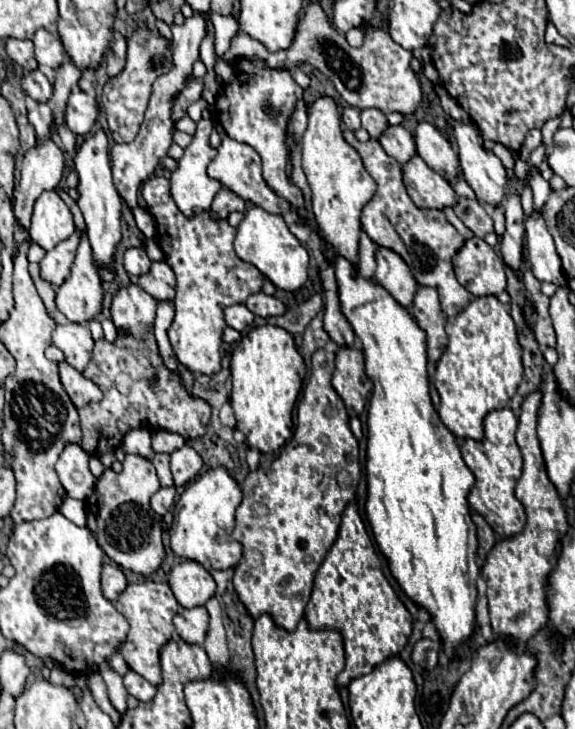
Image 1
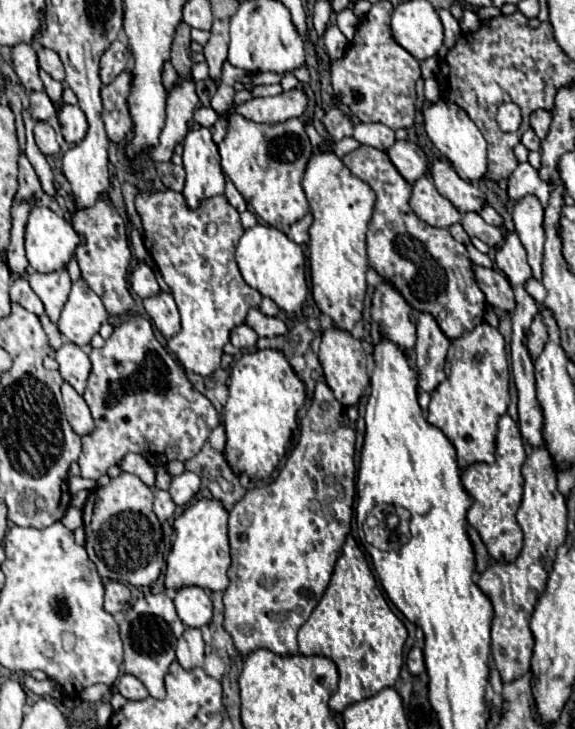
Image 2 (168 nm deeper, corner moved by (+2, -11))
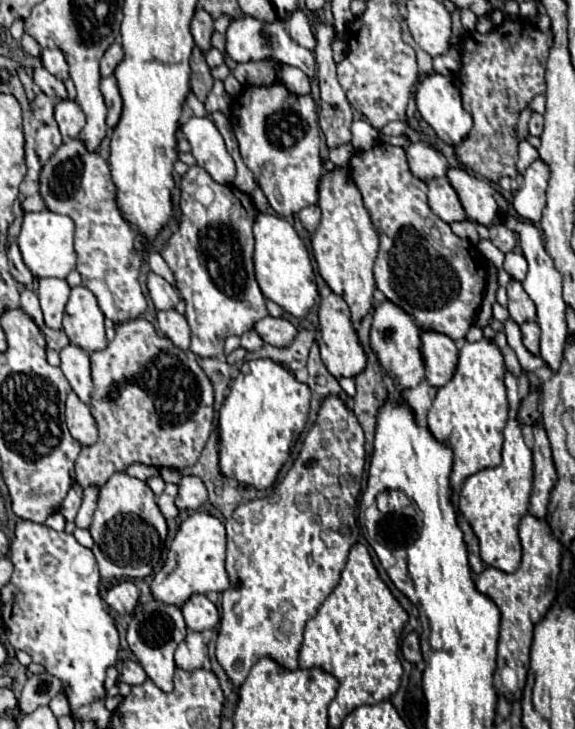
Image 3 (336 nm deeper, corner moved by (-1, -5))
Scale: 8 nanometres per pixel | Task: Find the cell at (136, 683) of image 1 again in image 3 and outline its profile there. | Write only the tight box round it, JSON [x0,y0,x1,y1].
[120,660,146,686]

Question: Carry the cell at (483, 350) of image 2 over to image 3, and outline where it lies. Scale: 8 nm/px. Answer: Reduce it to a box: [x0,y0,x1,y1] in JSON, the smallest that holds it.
[428,340,508,492]

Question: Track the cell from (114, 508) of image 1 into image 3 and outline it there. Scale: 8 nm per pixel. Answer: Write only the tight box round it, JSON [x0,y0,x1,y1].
[88,474,168,582]

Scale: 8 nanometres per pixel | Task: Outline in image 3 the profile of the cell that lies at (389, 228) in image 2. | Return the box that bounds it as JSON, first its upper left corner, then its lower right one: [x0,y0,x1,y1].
[350,142,486,340]

